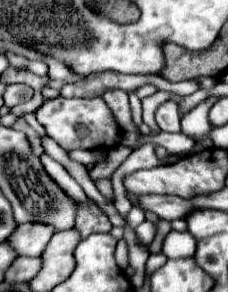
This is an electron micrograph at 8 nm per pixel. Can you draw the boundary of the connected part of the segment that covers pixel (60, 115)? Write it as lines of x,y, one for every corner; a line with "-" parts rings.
52,98
36,110
38,122
46,128
48,136
54,138
62,148
114,148
120,138
120,128
102,98

